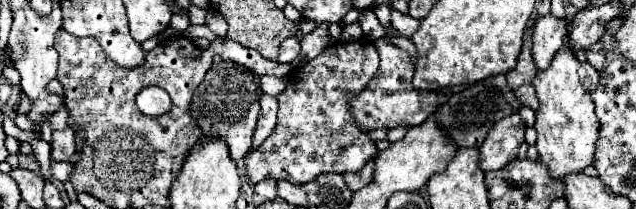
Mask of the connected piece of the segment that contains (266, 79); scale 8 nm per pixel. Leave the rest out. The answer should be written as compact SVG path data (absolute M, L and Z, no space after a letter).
M263 75L263 77L259 79L259 83L261 83L263 93L267 93L267 95L279 95L279 93L285 89L285 79L283 79L283 77Z

